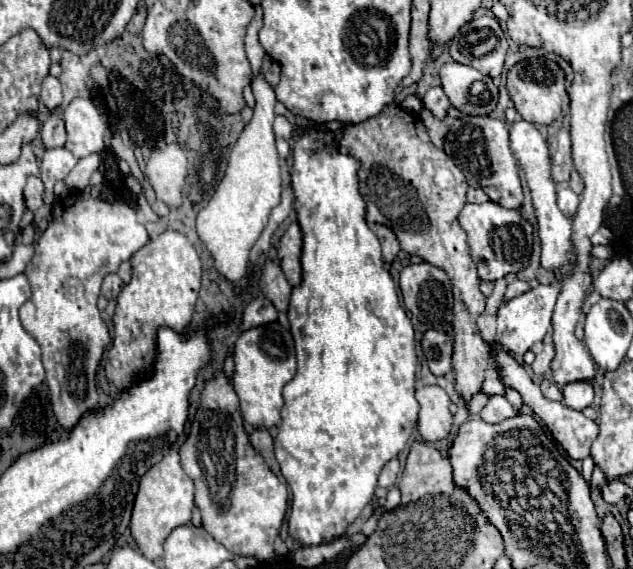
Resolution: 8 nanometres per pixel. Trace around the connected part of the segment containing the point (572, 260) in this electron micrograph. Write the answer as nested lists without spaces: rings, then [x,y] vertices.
[[[520,119],[510,129],[510,147],[522,165],[530,191],[532,201],[538,217],[538,235],[542,241],[542,267],[552,271],[558,277],[570,277],[574,269],[578,267],[578,255],[576,255],[576,243],[574,243],[574,231],[570,219],[562,215],[562,211],[556,207],[556,185],[550,181],[550,153],[546,139],[536,129],[536,125]]]

